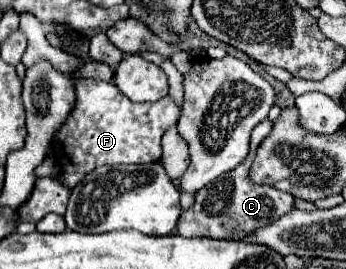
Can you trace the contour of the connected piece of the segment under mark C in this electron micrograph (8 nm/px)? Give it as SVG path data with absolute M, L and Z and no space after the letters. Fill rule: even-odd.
M265 119L261 125L253 129L251 135L251 149L247 159L237 165L237 169L217 177L213 183L209 183L205 189L199 189L195 193L195 203L181 213L179 223L177 223L177 235L181 237L211 237L211 239L243 239L247 237L253 229L259 229L263 225L271 225L285 213L291 213L295 197L285 191L277 191L267 185L253 185L247 181L247 171L257 155L257 149L261 141L271 133L271 121ZM229 177L231 177L231 195L229 195ZM231 201L231 205L229 205Z

